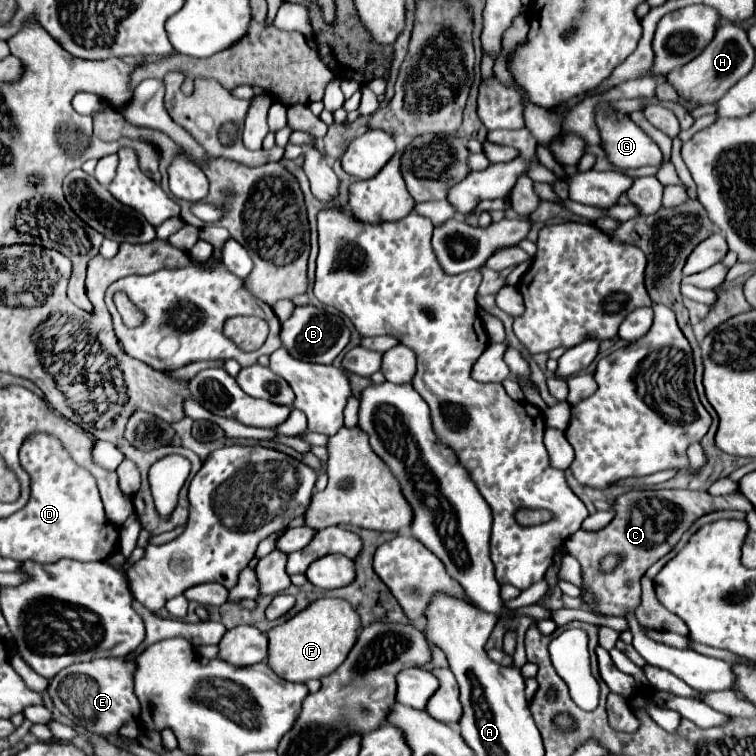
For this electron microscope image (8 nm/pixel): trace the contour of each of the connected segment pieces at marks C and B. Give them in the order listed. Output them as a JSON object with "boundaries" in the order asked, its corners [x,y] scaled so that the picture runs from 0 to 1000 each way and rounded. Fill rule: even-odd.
{"boundaries":[[[[876,647],[876,649],[831,649],[812,663],[812,687],[804,697],[778,705],[765,700],[749,716],[749,729],[759,734],[770,750],[770,795],[780,800],[783,808],[794,813],[828,816],[839,811],[847,800],[849,779],[847,766],[852,758],[881,731],[892,726],[892,721],[902,713],[902,708],[921,692],[929,681],[968,673],[968,676],[992,676],[995,665],[974,649],[958,657],[942,657],[939,652],[926,649],[899,649],[899,647]],[[804,731],[825,734],[820,750],[815,755],[796,761],[791,758],[791,742]]],[[[415,403],[392,406],[386,419],[381,425],[376,425],[373,435],[370,435],[370,451],[378,459],[378,464],[386,472],[399,475],[399,478],[410,478],[410,480],[437,483],[442,478],[442,472],[447,467],[452,467],[460,448],[463,448],[463,438],[455,430],[452,414],[447,414],[442,409],[421,409]]]]}

